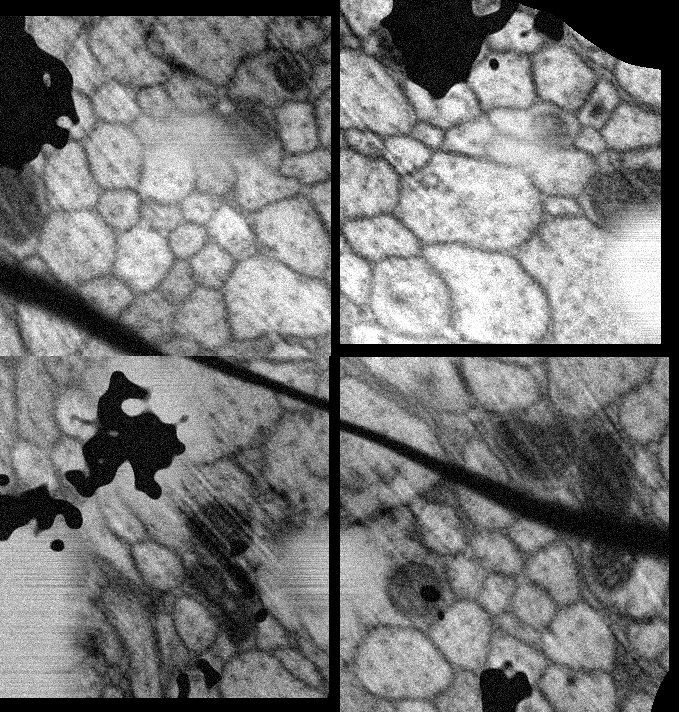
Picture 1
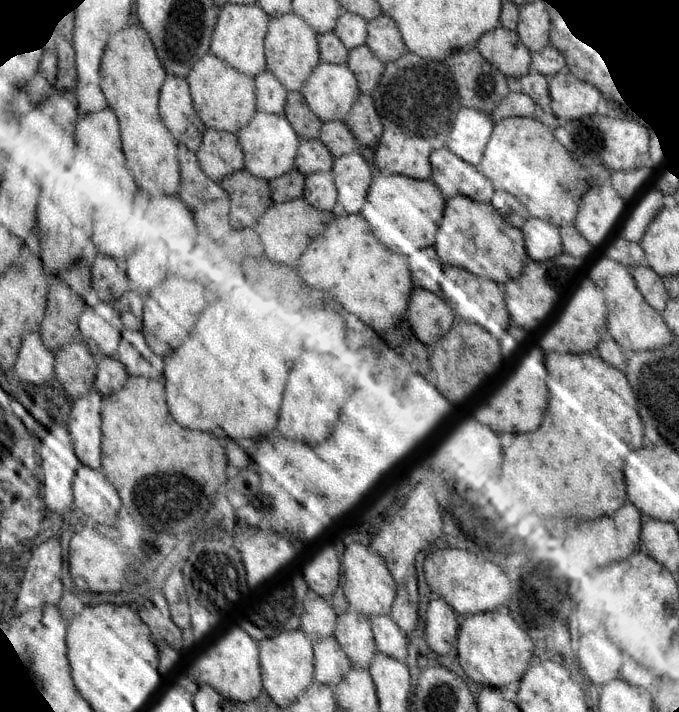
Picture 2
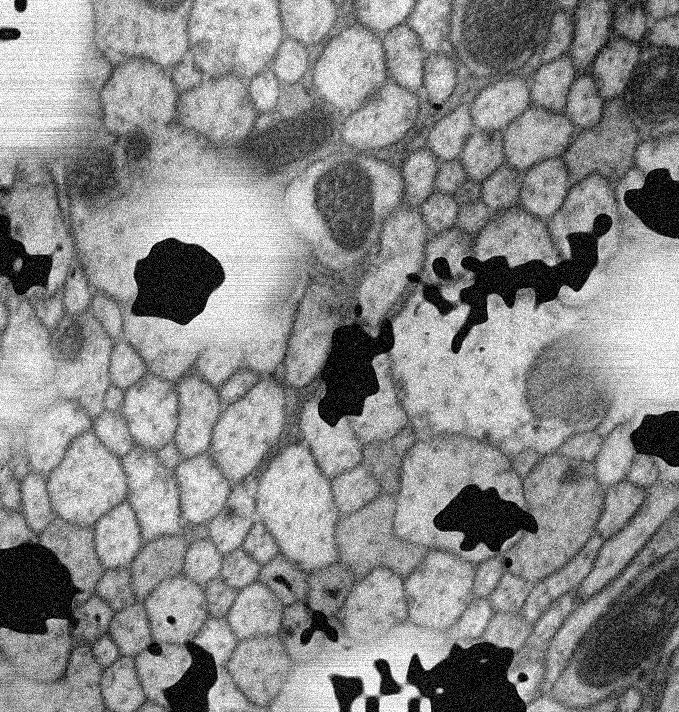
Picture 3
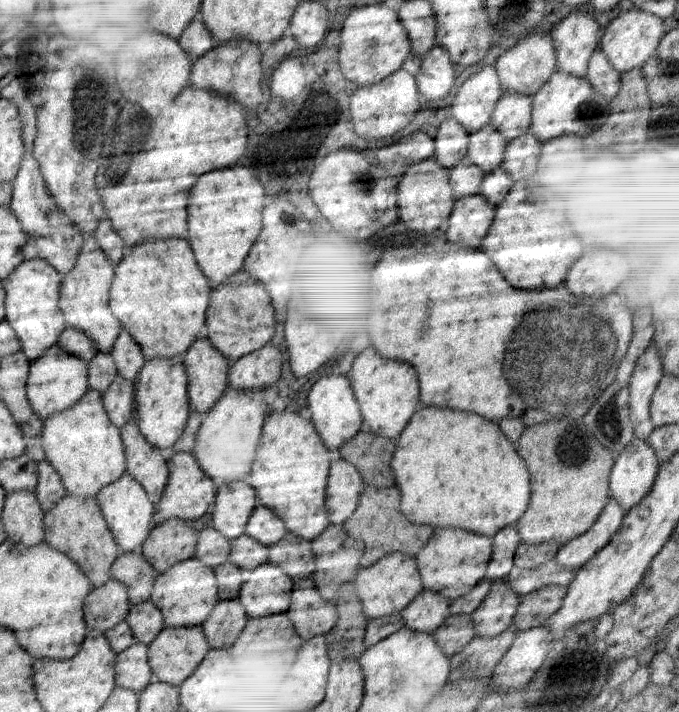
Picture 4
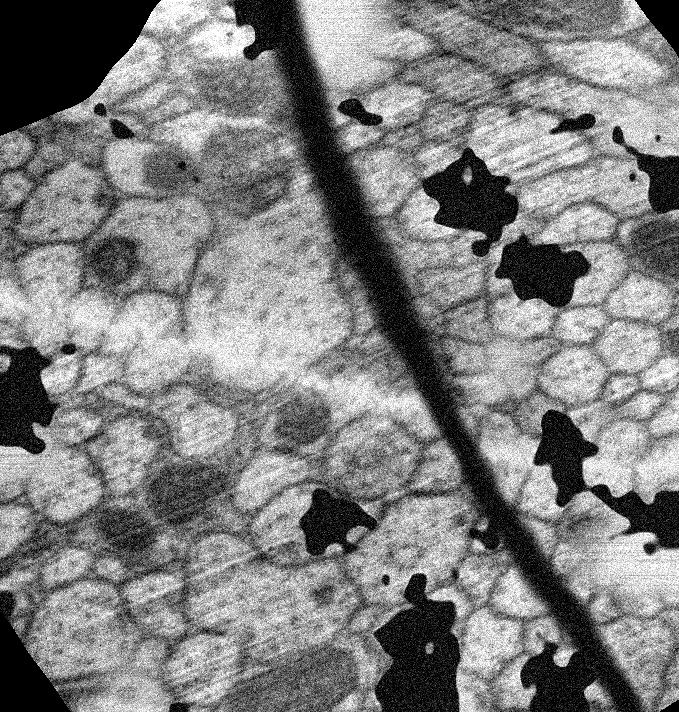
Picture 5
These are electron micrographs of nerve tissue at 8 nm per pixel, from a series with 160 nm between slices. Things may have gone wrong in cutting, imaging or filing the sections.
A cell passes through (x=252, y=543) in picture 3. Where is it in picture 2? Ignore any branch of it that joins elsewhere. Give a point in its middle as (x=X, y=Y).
(x=320, y=192)

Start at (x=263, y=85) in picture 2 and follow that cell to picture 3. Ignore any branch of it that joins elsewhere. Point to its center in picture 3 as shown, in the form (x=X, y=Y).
(x=214, y=644)

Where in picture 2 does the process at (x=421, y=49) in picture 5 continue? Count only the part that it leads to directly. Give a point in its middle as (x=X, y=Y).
(x=35, y=364)

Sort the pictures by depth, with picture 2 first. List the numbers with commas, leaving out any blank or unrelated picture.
2, 1, 5, 4, 3

